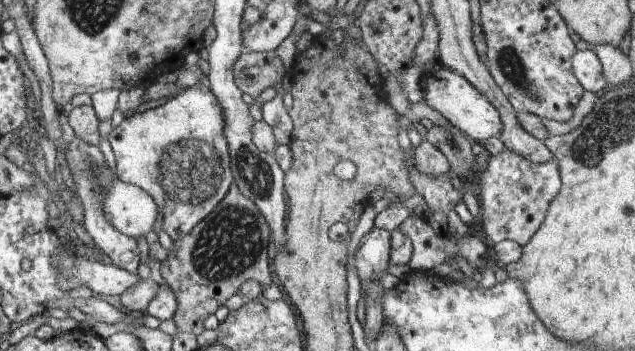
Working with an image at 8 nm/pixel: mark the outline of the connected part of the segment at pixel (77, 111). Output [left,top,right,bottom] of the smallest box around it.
[64,105,100,148]

